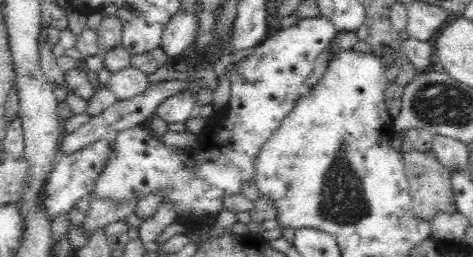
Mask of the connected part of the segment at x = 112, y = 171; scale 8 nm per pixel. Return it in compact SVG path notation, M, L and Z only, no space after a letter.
M323 16L306 17L300 19L295 25L288 28L280 28L271 32L250 56L228 64L226 76L231 83L230 100L223 109L217 109L210 116L210 122L197 134L196 141L186 148L166 146L162 138L156 137L148 126L139 125L122 130L114 138L112 156L106 160L104 168L98 172L91 196L101 200L114 200L126 202L126 200L142 200L150 194L161 194L162 206L170 206L177 212L176 222L183 225L185 230L210 225L209 221L216 218L224 210L224 198L243 194L243 183L249 182L255 175L255 160L262 146L276 133L282 122L294 109L305 81L315 70L316 59L328 42L337 36L335 26Z

